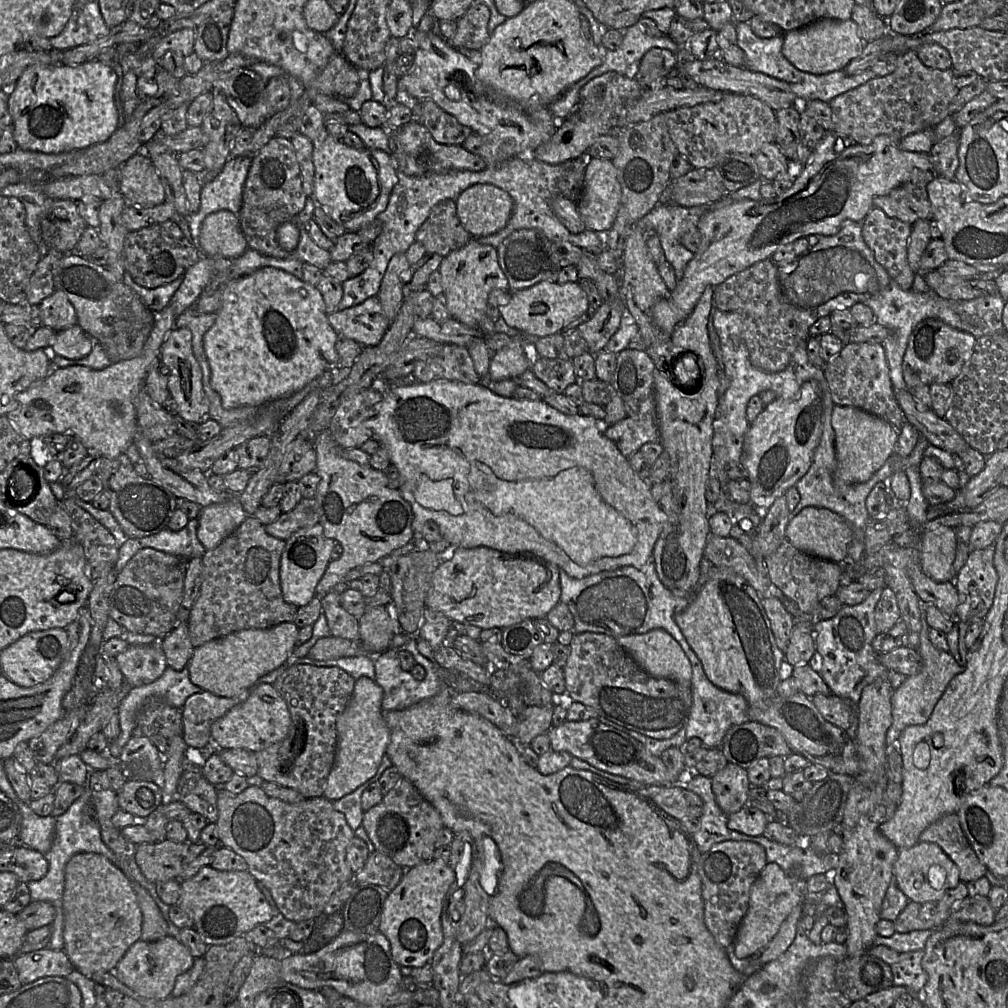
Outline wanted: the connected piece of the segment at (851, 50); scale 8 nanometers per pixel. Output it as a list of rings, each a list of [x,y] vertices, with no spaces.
[[[819,19],[799,29],[786,32],[782,53],[797,69],[812,73],[826,74],[844,70],[853,59],[858,57],[865,46],[857,24],[852,20]]]

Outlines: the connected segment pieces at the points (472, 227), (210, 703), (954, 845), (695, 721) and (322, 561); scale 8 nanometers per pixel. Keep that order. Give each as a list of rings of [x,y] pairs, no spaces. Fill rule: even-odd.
[[[476,184],[463,191],[456,200],[457,215],[472,237],[493,235],[508,223],[513,199],[492,184]]]
[[[244,689],[234,697],[221,697],[203,690],[188,697],[181,709],[183,738],[187,746],[193,751],[207,750],[212,745],[212,723],[246,701],[252,690]]]
[[[956,813],[946,814],[929,825],[920,834],[919,842],[937,844],[957,865],[961,882],[977,880],[988,870],[967,840]]]
[[[684,635],[681,638],[671,636],[679,643],[692,667],[691,690],[692,690],[692,707],[686,728],[687,740],[699,738],[703,746],[708,749],[719,749],[722,746],[723,739],[727,731],[735,725],[740,725],[749,721],[747,715],[748,703],[740,694],[726,692],[713,685],[706,677],[702,664],[694,651],[689,646]]]
[[[320,523],[294,533],[285,544],[280,561],[280,587],[284,601],[296,607],[308,605],[316,596],[316,586],[330,563],[330,556],[336,541],[323,535]]]

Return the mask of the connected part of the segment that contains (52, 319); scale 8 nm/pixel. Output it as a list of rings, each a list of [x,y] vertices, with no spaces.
[[[55,289],[41,301],[38,309],[39,325],[49,327],[56,332],[77,325],[76,311],[63,291]]]

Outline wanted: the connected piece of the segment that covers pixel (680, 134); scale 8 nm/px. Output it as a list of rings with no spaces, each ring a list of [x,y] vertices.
[[[728,92],[719,102],[680,107],[665,113],[669,133],[680,155],[695,169],[713,169],[730,154],[756,155],[764,144],[775,142],[775,112],[760,99]]]

